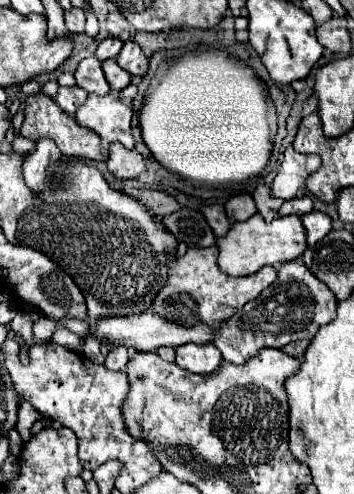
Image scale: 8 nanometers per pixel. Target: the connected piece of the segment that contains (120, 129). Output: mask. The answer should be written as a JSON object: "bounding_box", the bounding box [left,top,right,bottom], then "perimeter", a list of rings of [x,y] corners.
{"bounding_box":[74,93,134,149],"perimeter":[[[108,93],[104,97],[90,95],[74,117],[82,127],[92,129],[104,141],[120,141],[126,149],[134,149],[132,115],[132,107],[124,105],[116,95]]]}

